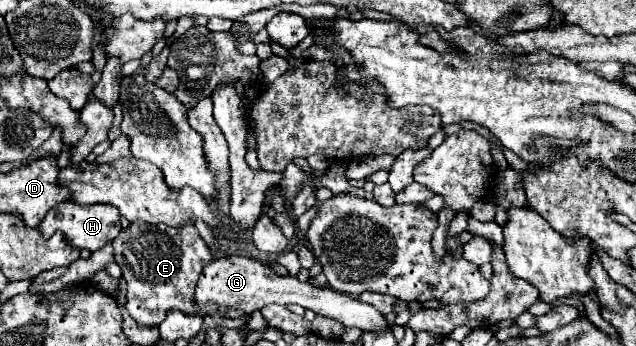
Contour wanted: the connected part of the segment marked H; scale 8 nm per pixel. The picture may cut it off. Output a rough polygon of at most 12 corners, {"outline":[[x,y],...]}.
{"outline":[[64,201],[38,225],[76,249],[102,249],[120,233],[112,205]]}

